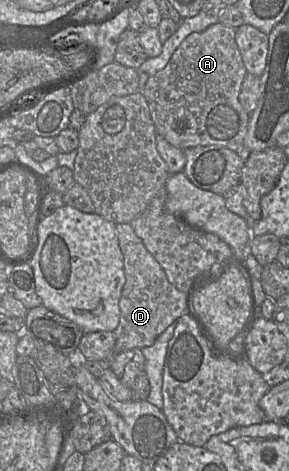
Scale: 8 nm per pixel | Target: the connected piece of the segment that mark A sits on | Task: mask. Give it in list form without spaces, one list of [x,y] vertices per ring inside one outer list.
[[[217,22],[202,32],[191,33],[175,50],[165,68],[147,80],[142,92],[156,133],[171,145],[182,150],[218,145],[242,151],[250,114],[239,99],[247,71],[235,31],[233,27]]]

